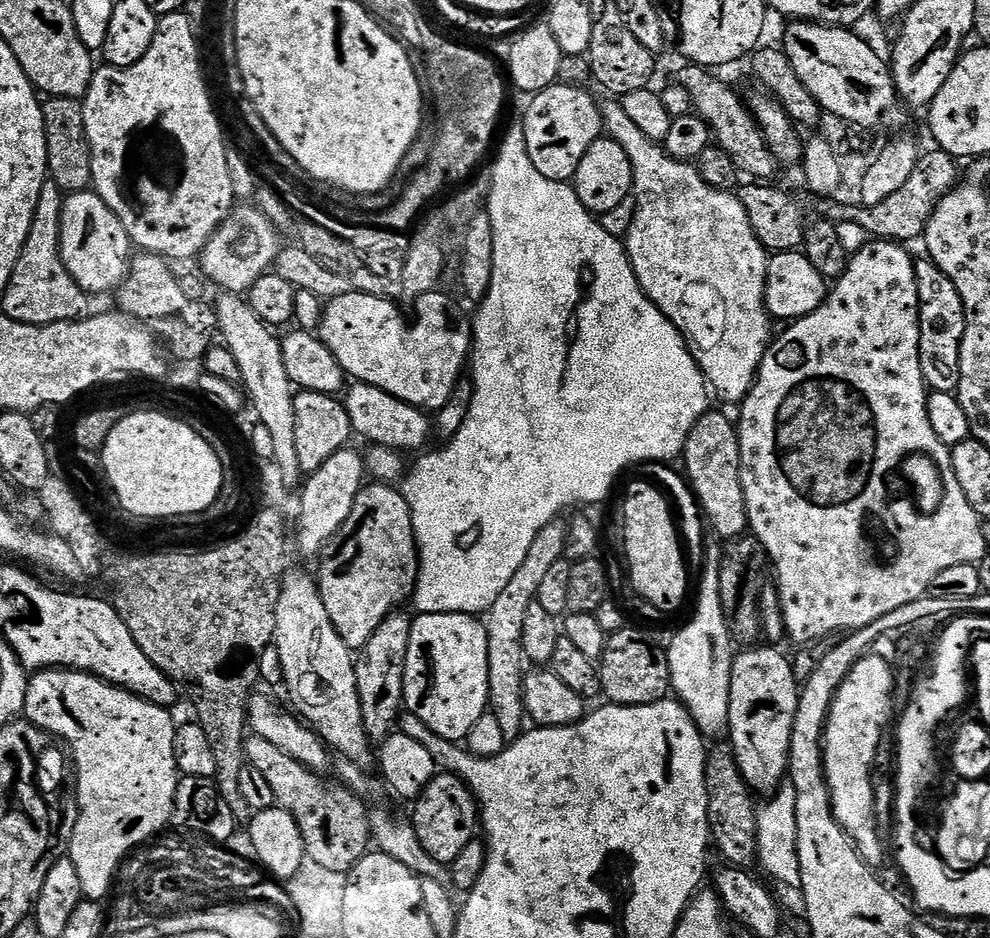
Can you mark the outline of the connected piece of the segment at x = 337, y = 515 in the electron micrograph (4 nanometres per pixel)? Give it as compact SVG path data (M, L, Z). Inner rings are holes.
M352 446L330 454L330 458L326 458L326 462L322 462L322 466L318 466L318 470L314 470L303 481L304 493L300 496L300 548L306 555L316 558L323 553L325 544L336 535L346 518L350 518L350 510L354 510L354 502L365 483L365 457L361 453L359 456Z

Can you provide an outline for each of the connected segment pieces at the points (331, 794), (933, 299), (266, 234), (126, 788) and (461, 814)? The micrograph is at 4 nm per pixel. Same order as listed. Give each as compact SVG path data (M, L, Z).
M252 734L245 739L244 754L247 763L253 764L274 790L276 807L286 810L294 822L298 822L307 859L318 862L318 866L326 866L326 870L347 874L362 857L368 855L373 839L368 821L370 808L363 804L365 801L359 795L339 783L327 784L327 779L302 766L302 762L290 758L290 754L261 736Z
M927 258L916 260L916 281L918 282L918 298L920 299L920 365L924 375L924 383L934 392L955 393L960 381L960 351L962 338L966 330L966 318L962 298L958 290L954 290L954 282L934 266L934 262Z
M240 204L233 207L230 215L220 224L220 228L211 238L208 239L206 246L203 248L198 264L201 264L201 273L213 284L218 284L223 291L234 292L237 294L247 293L252 288L254 282L260 276L271 269L275 263L277 254L280 253L282 241L276 237L276 232L272 229L272 224L268 221L267 216L254 204Z
M46 668L29 679L23 719L35 724L41 732L61 736L72 747L72 760L76 763L74 799L78 811L67 855L74 862L74 870L78 870L78 882L82 882L86 900L107 901L114 888L116 873L129 853L142 842L163 833L164 827L169 827L178 783L174 758L178 724L172 721L172 714L169 709L143 700L117 684L107 684L88 672Z
M441 771L424 787L423 794L415 801L416 809L410 813L410 819L417 830L418 839L426 853L438 862L451 866L454 858L462 854L462 849L477 839L478 805L472 791L459 776Z

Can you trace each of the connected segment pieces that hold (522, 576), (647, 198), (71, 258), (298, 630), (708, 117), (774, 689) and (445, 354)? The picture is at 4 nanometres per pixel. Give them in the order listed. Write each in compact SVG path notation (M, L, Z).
M557 518L546 522L542 530L538 530L530 550L526 550L526 558L522 566L518 566L514 578L502 589L502 594L494 598L486 613L488 630L488 702L494 718L498 718L502 734L511 742L523 736L526 721L529 719L524 701L524 678L526 675L526 659L523 652L522 630L525 629L526 610L536 602L538 589L546 578L546 573L554 566L554 562L565 559L564 551L568 541L569 521Z
M619 99L605 101L600 104L605 133L626 150L632 167L636 217L626 237L628 261L650 302L654 302L682 334L715 399L717 396L728 404L739 405L756 383L756 372L768 352L768 345L774 340L773 321L764 301L770 252L755 236L750 218L736 194L710 186L691 163L674 159L657 141L646 138L626 115Z
M95 191L73 192L65 199L60 253L66 270L70 270L74 282L78 282L85 292L108 292L119 284L123 285L133 252L132 239L126 234L118 214L114 214Z
M296 566L289 567L282 582L282 594L278 598L278 618L276 619L276 639L274 645L281 658L284 671L283 687L288 687L288 696L292 699L291 707L310 725L335 753L361 766L368 766L374 760L374 744L368 739L362 720L362 706L358 698L356 681L356 662L353 649L342 642L330 614L326 614L326 602L322 602L320 585L317 577Z
M686 64L676 76L677 83L688 90L693 102L693 109L700 115L712 129L713 137L717 145L726 150L734 159L737 171L750 175L754 180L766 182L772 180L780 163L770 150L765 136L761 134L757 126L756 118L752 114L749 105L738 96L737 92L724 81L714 78L713 73L700 65Z
M749 647L732 661L727 735L732 736L730 748L735 753L741 776L751 791L772 794L785 783L788 776L790 734L794 734L800 688L792 673L791 659L776 649L779 647L760 647Z
M443 290L427 292L415 297L416 321L407 324L404 316L383 295L371 296L365 292L344 292L333 296L324 304L324 316L320 320L320 341L338 358L345 373L353 381L381 388L386 394L398 398L415 408L438 410L446 406L450 394L454 394L456 383L462 379L463 370L472 351L473 321L447 296Z

